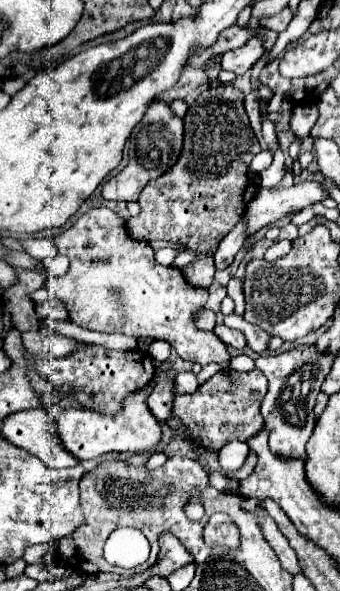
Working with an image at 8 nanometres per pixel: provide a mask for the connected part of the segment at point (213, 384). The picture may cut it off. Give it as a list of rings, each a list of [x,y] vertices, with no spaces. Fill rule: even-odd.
[[[260,370],[252,372],[218,372],[204,386],[192,394],[182,394],[174,400],[174,414],[180,418],[182,428],[188,430],[192,438],[200,438],[204,452],[218,452],[224,444],[232,440],[248,440],[264,428],[260,414],[260,402],[266,394],[268,380]]]

